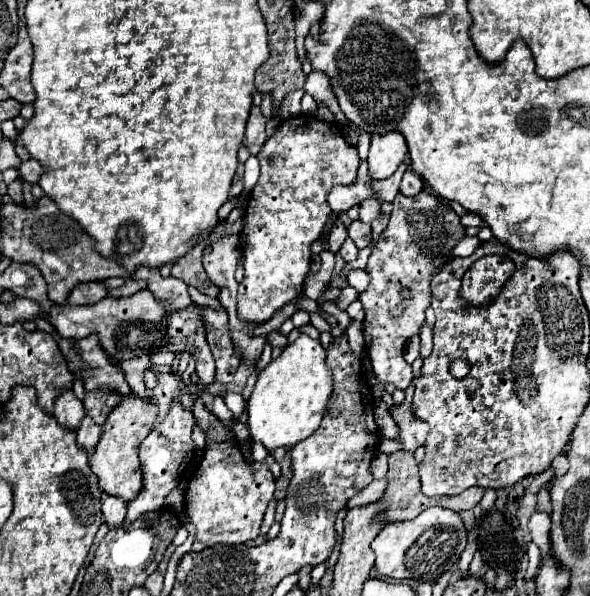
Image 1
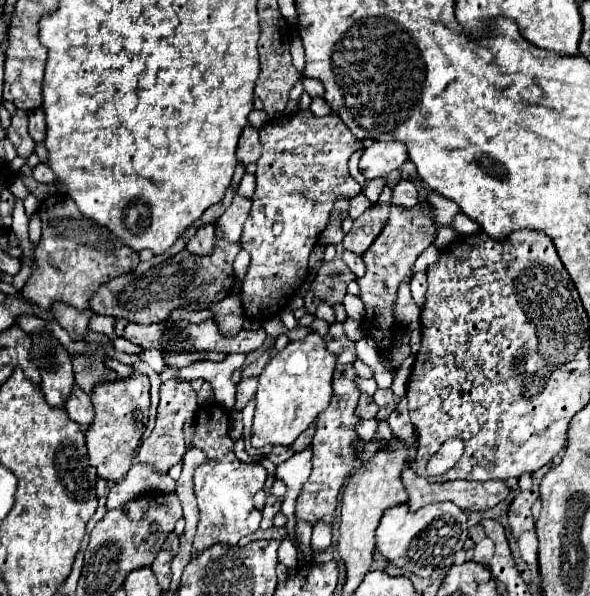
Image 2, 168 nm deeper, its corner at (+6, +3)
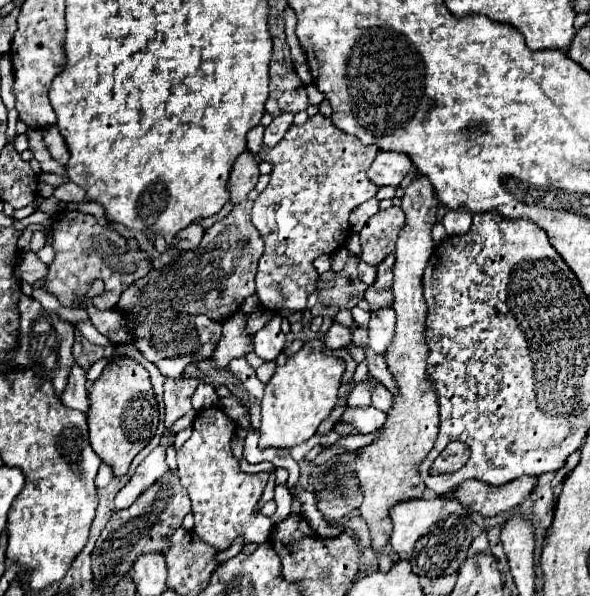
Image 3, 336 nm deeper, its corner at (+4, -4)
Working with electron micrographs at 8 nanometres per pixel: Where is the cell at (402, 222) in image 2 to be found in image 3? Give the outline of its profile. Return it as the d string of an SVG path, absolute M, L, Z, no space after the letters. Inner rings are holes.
M394 255L386 257L378 265L378 277L376 283L368 287L366 291L366 301L372 305L372 309L378 307L390 307L392 305L392 265L394 265Z

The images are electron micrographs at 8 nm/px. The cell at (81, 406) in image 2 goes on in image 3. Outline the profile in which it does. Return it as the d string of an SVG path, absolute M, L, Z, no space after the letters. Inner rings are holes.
M72 365L66 389L62 393L62 403L70 409L78 411L88 411L88 391L86 391L86 371L80 365Z

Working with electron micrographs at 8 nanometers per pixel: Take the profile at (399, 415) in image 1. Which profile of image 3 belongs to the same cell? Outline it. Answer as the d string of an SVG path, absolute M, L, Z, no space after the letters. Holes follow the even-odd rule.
M374 381L372 383L372 407L376 407L376 409L380 409L380 411L388 411L390 409L390 405L392 405L392 393L380 383L380 381Z

